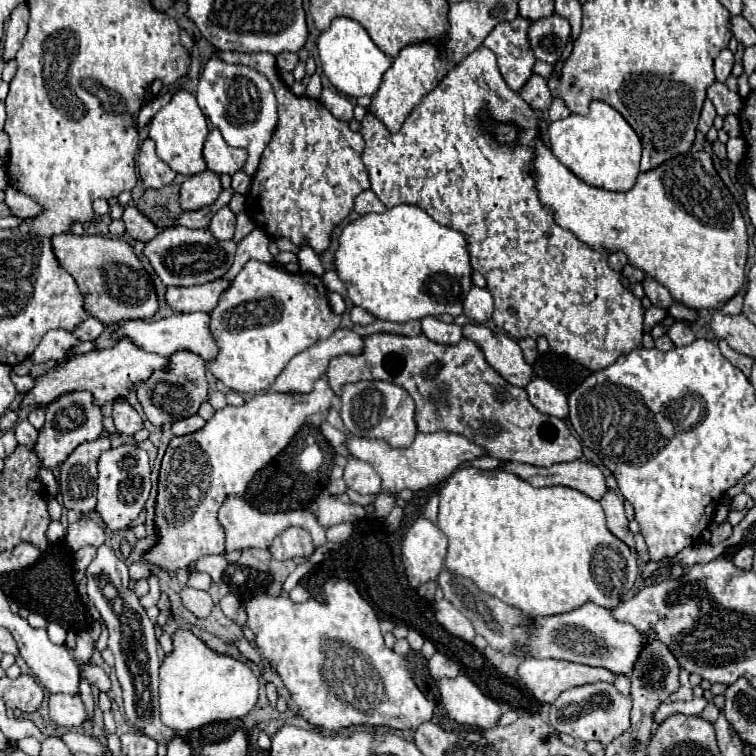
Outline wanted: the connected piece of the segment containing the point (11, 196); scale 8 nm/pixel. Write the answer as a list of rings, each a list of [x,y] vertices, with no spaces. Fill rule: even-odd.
[[[14,186],[6,188],[6,204],[12,210],[12,214],[18,218],[34,218],[34,216],[42,214],[42,210],[44,210],[36,200],[22,194]]]

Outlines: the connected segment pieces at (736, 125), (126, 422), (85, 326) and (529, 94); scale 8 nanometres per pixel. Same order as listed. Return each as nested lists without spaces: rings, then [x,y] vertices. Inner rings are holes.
[[[728,115],[724,118],[723,129],[730,137],[738,137],[741,134],[740,121],[737,116]]]
[[[116,398],[112,402],[112,418],[122,434],[136,434],[142,430],[142,418],[126,398]]]
[[[86,318],[84,322],[80,322],[74,330],[72,330],[72,334],[78,338],[78,340],[96,340],[100,334],[104,332],[104,324],[100,322],[100,320],[96,320],[96,318]]]
[[[534,74],[526,86],[520,90],[520,96],[534,108],[534,110],[548,110],[550,102],[552,102],[552,94],[548,88],[546,78]]]

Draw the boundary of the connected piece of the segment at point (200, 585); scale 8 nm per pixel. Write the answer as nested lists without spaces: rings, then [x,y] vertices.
[[[195,572],[190,575],[187,586],[208,591],[211,586],[211,581],[212,579],[208,574]]]

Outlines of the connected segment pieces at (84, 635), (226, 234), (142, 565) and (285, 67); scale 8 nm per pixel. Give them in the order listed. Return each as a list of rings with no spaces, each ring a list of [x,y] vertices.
[[[81,631],[77,635],[76,646],[74,648],[74,658],[80,666],[88,666],[90,664],[90,656],[95,649],[95,642],[88,632]]]
[[[224,206],[214,214],[210,222],[210,232],[218,240],[230,240],[234,236],[234,226],[236,226],[236,214],[230,210],[230,206]]]
[[[134,562],[130,566],[130,578],[132,580],[140,580],[140,578],[148,578],[150,576],[150,568],[146,562]]]
[[[284,52],[284,54],[276,56],[276,64],[278,64],[280,72],[292,72],[298,64],[298,56],[292,52]]]

